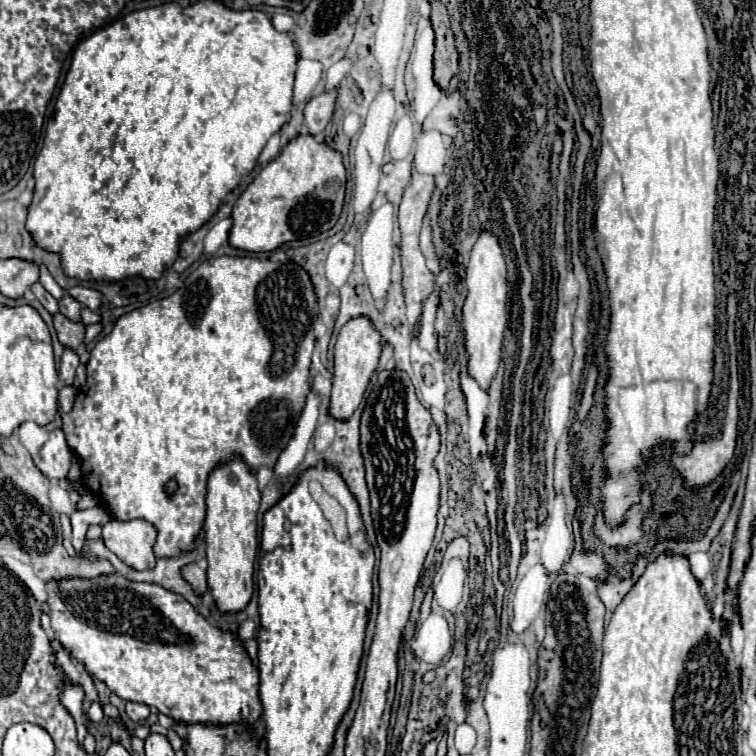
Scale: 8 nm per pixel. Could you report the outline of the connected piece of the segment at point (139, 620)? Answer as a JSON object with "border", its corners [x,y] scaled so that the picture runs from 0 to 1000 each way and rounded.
{"border":[[[155,758],[128,766],[62,771],[60,779],[67,800],[67,829],[78,848],[97,861],[118,893],[134,898],[160,925],[192,930],[245,956],[282,956],[292,962],[319,956],[335,962],[343,954],[348,943],[343,927],[343,885],[311,837],[279,827],[245,790],[202,771],[168,769]]]}

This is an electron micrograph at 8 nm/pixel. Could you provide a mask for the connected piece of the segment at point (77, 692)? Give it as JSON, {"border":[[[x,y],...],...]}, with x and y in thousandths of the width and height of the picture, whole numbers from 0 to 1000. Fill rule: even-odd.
{"border":[[[91,901],[86,903],[86,911],[81,917],[81,930],[89,935],[89,940],[99,948],[102,956],[102,978],[104,983],[110,983],[112,972],[115,972],[115,962],[112,962],[112,946],[107,940],[107,927],[110,927],[110,911],[102,906],[94,906]]]}

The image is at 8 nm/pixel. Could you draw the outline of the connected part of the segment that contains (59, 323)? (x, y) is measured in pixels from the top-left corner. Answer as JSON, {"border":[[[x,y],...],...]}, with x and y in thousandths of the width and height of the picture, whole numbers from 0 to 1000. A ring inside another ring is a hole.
{"border":[[[75,411],[70,417],[70,427],[73,427],[73,435],[75,435],[78,451],[86,459],[102,462],[110,454],[110,446],[112,446],[112,430],[110,430],[110,425],[94,425],[94,422],[89,422],[86,417],[81,417]]]}

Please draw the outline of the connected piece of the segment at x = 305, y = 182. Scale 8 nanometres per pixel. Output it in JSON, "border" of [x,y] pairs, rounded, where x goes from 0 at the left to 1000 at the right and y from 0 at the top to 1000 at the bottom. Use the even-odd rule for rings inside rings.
{"border":[[[403,176],[388,181],[335,242],[319,255],[308,274],[303,321],[324,332],[361,332],[372,321],[417,313],[435,306],[454,274],[456,221],[446,197]]]}

